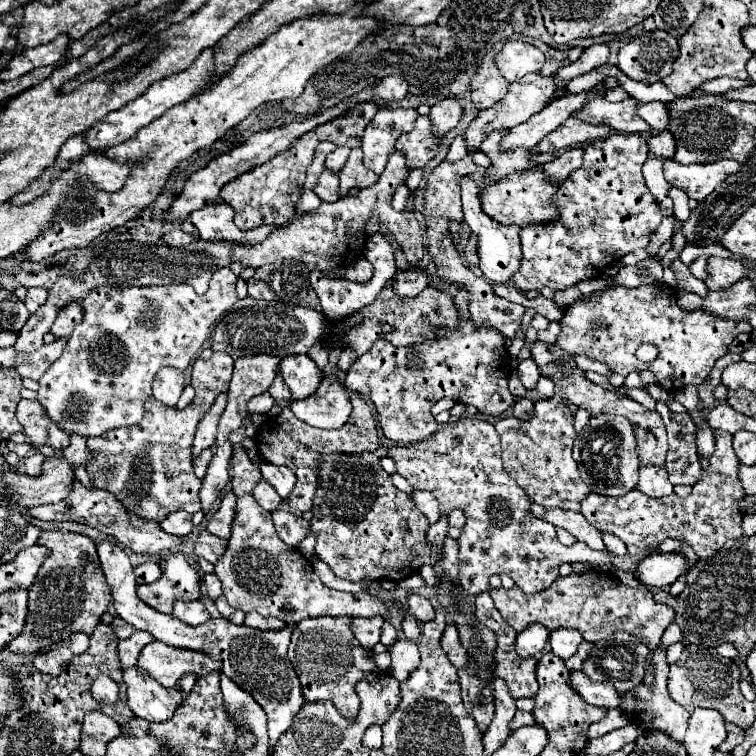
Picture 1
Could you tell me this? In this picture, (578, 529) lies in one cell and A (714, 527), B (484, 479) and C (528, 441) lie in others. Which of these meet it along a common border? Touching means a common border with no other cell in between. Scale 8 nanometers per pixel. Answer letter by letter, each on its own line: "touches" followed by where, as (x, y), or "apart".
A: touches (589, 522)
B: touches (591, 547)
C: touches (564, 509)

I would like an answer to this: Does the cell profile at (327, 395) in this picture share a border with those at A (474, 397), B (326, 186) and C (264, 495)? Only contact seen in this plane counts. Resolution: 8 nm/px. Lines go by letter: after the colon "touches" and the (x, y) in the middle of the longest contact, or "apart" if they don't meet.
A: touches (344, 372)
B: apart
C: apart

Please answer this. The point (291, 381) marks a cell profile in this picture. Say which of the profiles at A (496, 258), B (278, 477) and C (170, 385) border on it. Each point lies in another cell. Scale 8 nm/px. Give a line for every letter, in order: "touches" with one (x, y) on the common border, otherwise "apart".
A: apart
B: apart
C: apart

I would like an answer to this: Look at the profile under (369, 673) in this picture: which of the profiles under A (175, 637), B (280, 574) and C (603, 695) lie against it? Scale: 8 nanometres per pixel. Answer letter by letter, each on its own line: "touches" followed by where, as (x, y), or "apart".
A: touches (293, 667)
B: touches (322, 617)
C: apart

